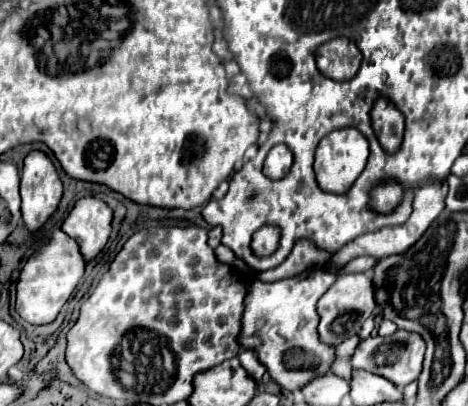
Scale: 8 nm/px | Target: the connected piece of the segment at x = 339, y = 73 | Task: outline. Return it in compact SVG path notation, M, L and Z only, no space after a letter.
M336 38L322 44L316 56L320 72L338 82L354 78L362 60L360 50L350 38Z

